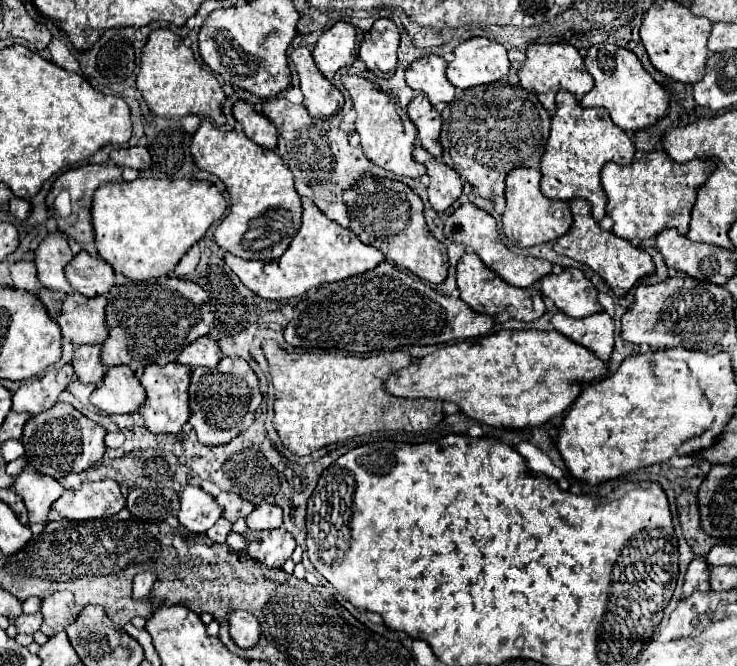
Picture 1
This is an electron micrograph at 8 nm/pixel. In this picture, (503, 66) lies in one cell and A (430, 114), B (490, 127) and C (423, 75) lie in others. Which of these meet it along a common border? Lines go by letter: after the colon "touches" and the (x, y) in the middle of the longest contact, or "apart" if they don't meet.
A: apart
B: touches (485, 84)
C: touches (447, 77)

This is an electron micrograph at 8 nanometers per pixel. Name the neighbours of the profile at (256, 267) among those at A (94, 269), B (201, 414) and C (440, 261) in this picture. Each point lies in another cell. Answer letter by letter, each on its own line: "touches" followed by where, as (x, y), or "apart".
A: apart
B: apart
C: touches (367, 243)

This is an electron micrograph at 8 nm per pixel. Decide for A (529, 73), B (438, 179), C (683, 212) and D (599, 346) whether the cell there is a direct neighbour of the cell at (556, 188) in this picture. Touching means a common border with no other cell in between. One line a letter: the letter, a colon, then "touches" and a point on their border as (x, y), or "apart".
A: touches (556, 94)
B: apart
C: touches (601, 181)
D: apart

